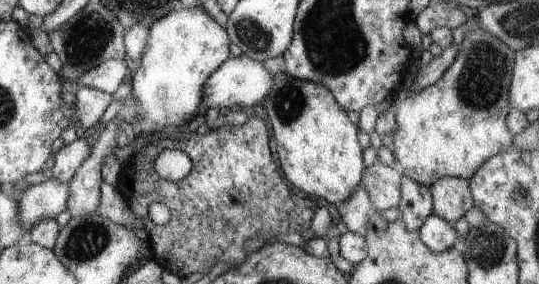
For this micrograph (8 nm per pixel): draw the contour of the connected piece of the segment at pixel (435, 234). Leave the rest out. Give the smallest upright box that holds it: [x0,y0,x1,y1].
[418,213,461,253]

